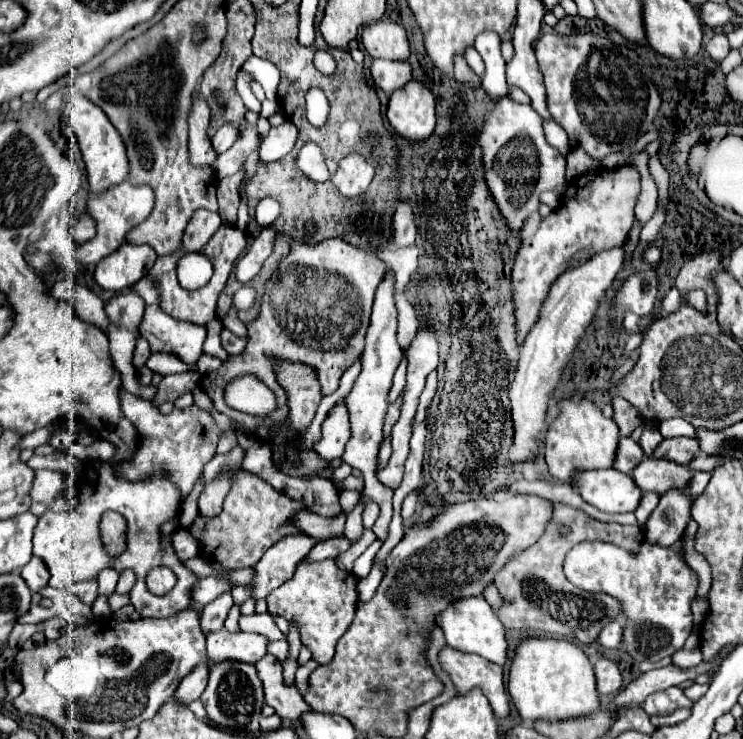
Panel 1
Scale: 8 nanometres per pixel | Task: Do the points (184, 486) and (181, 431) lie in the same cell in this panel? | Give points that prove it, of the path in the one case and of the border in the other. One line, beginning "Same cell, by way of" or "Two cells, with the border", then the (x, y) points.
Same cell, by way of (183, 459)

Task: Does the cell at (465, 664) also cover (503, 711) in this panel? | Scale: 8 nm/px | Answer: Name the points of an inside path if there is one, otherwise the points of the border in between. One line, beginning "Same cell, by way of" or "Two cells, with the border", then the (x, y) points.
Same cell, by way of (481, 679)

